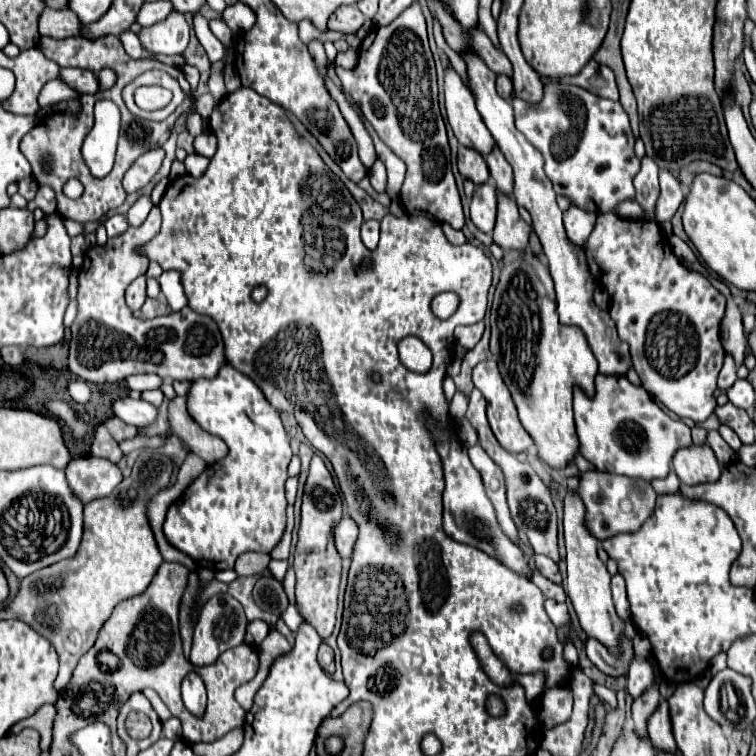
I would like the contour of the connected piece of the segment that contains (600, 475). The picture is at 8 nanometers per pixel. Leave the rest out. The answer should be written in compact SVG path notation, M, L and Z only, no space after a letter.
M593 469L581 475L581 483L577 487L585 507L587 507L587 527L597 539L607 539L617 533L633 533L643 521L653 513L657 493L649 481L629 479L621 475L607 475L605 471Z

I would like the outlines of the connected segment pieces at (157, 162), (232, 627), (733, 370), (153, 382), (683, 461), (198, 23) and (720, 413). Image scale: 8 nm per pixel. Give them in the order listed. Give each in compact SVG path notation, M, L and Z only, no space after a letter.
M163 148L151 149L149 153L141 155L133 167L125 173L123 179L123 187L127 193L137 193L139 189L143 189L145 185L149 185L153 181L153 177L157 175L159 167L165 159L165 151Z
M215 595L211 597L205 607L201 609L199 615L199 623L195 627L193 633L193 647L191 647L191 661L197 667L209 665L213 663L221 653L225 653L231 647L237 647L245 641L245 629L247 629L249 621L245 617L245 611L241 607L241 603L237 599L233 599L231 595Z
M725 355L725 363L723 363L723 369L719 373L717 387L721 391L727 391L735 381L737 381L737 365L735 365L735 361L733 361L731 355Z
M131 375L127 377L127 385L133 391L149 391L149 389L159 389L163 385L163 379L159 375Z
M707 443L679 449L673 457L673 467L675 467L677 477L685 485L715 481L721 475L717 457Z
M195 13L195 17L193 17L193 25L195 25L197 39L199 39L199 43L203 45L203 49L207 51L209 59L211 59L211 61L223 61L225 55L227 55L227 47L225 47L225 45L211 33L209 23L207 23L199 13Z
M727 403L723 407L717 407L715 413L721 423L725 423L733 431L737 431L737 435L743 443L755 443L755 425L753 425L751 417L747 415L747 411L735 407L733 403Z

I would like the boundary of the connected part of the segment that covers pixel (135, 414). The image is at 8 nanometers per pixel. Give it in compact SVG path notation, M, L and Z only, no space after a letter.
M131 397L117 399L113 403L113 413L119 419L123 419L125 423L135 425L135 427L147 427L157 419L157 407L155 405L151 405L143 399L131 399Z

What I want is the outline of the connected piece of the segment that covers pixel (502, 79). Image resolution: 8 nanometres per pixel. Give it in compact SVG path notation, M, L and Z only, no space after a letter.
M497 75L497 93L503 97L503 99L509 99L513 91L513 85L511 85L511 79L507 75Z

